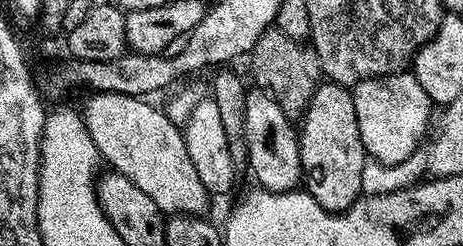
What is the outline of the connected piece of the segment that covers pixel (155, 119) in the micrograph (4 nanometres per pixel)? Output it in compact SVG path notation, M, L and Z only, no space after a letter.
M96 92L88 95L81 115L100 157L138 186L165 214L198 216L206 213L209 193L189 158L180 125L168 118L162 107L146 104L146 99L125 93Z

